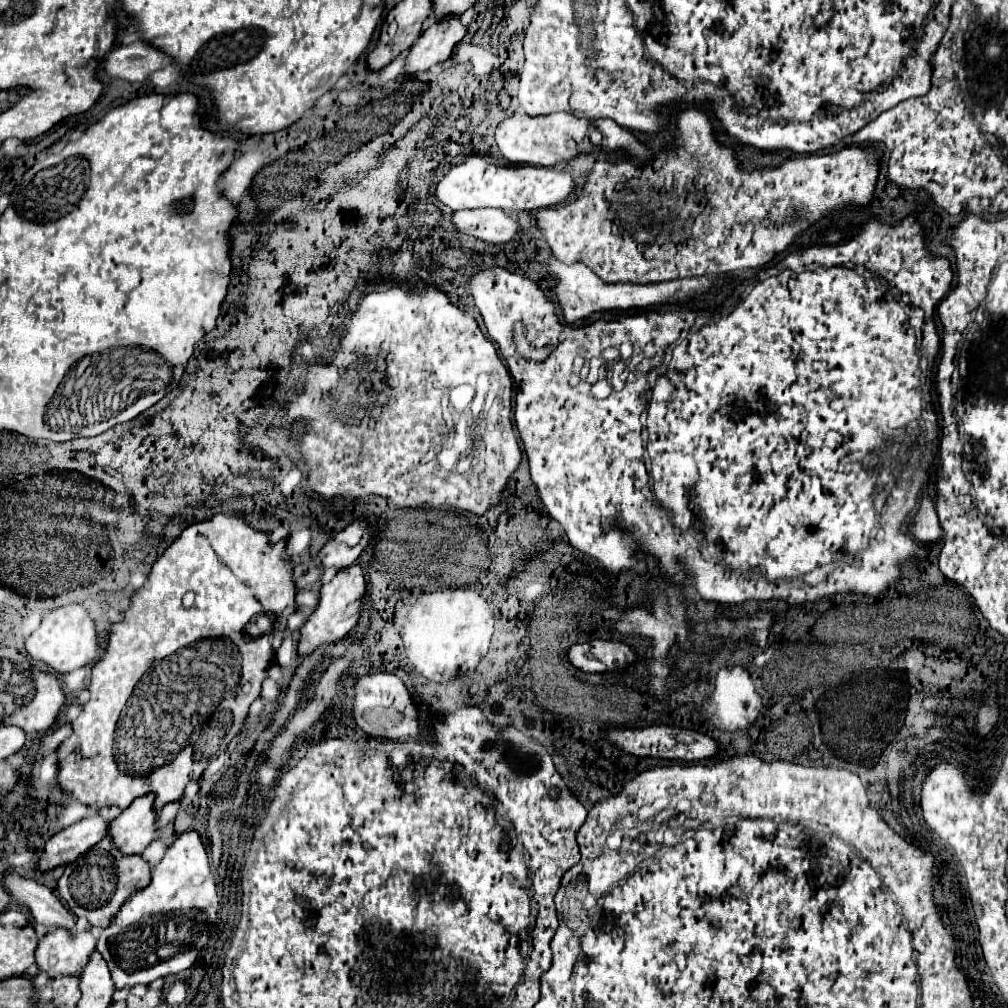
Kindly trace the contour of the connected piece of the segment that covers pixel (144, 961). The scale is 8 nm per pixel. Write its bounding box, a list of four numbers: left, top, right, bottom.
[97,830,219,990]

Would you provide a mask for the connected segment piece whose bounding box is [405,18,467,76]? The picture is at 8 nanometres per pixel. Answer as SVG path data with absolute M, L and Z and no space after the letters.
M459 18L433 22L409 48L405 60L405 74L413 76L417 72L429 70L439 62L445 62L451 56L457 42L465 36L465 32L467 28L461 26Z

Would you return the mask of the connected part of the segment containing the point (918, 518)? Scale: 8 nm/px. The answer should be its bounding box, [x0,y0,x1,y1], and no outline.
[911,496,943,544]

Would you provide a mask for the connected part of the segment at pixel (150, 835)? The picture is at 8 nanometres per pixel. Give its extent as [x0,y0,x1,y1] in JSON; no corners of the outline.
[107,794,157,854]

